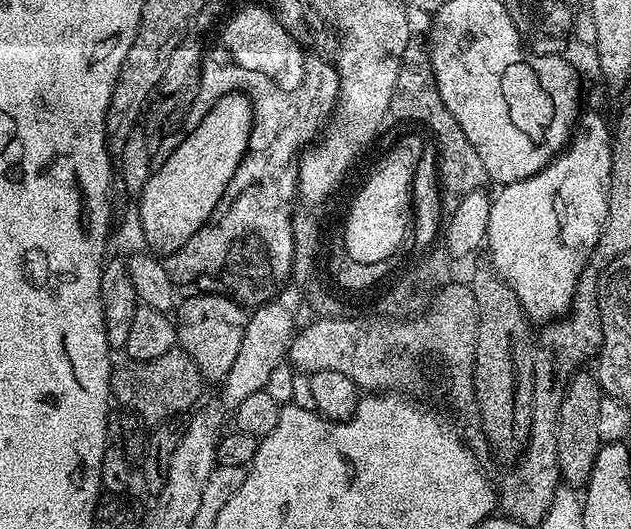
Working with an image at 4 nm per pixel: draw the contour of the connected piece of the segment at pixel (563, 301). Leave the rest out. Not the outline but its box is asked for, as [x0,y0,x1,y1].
[486,161,608,325]

